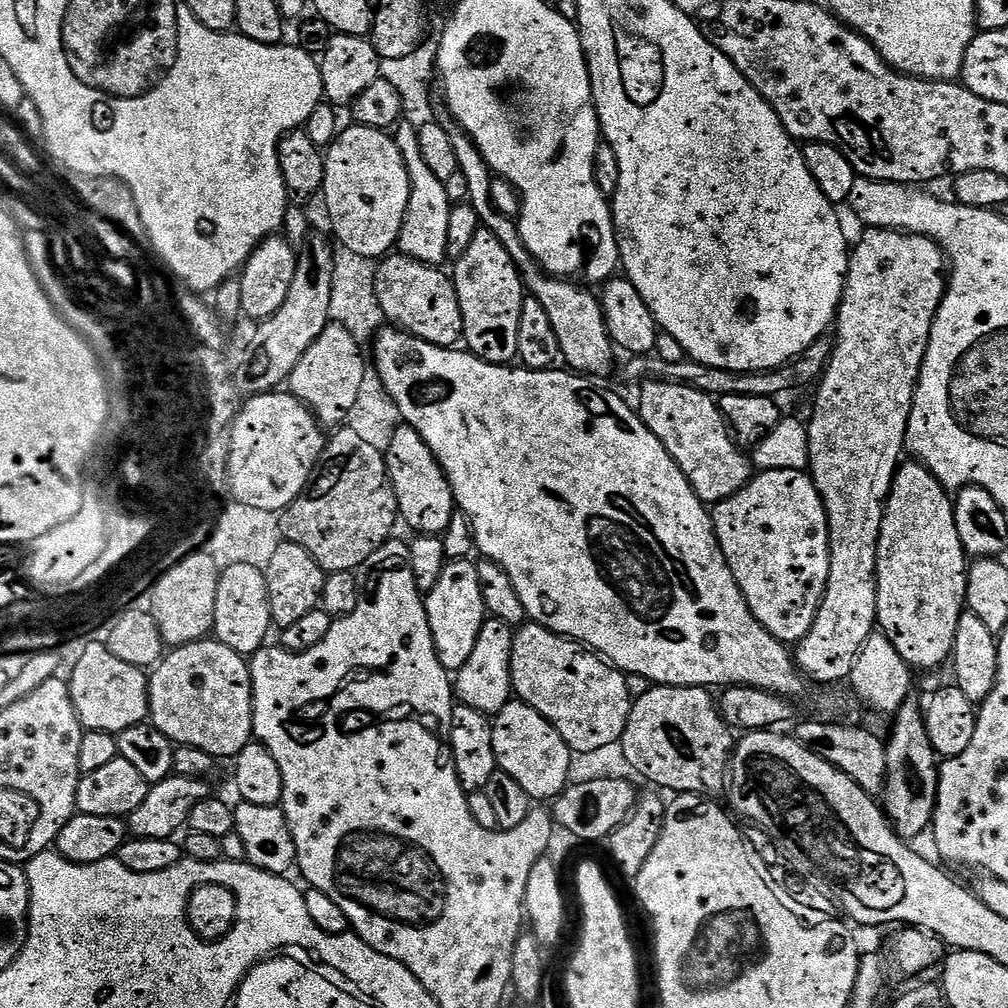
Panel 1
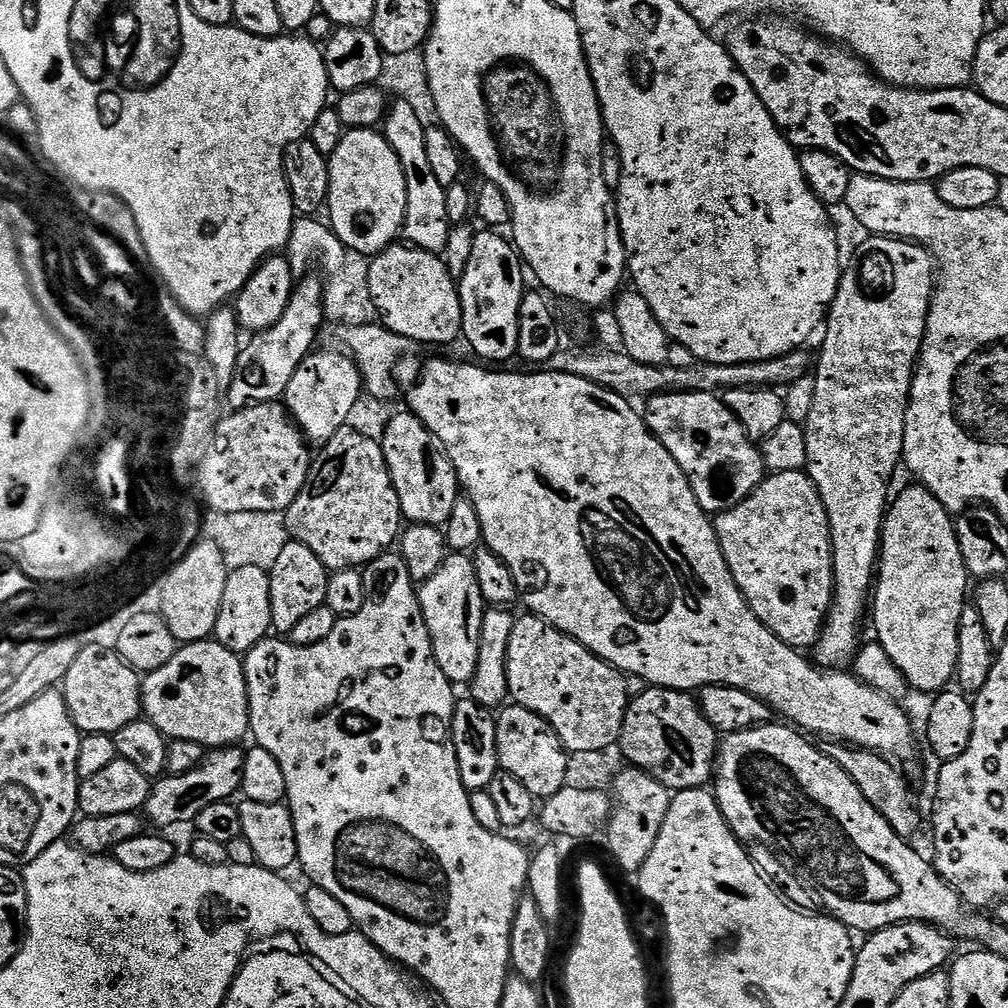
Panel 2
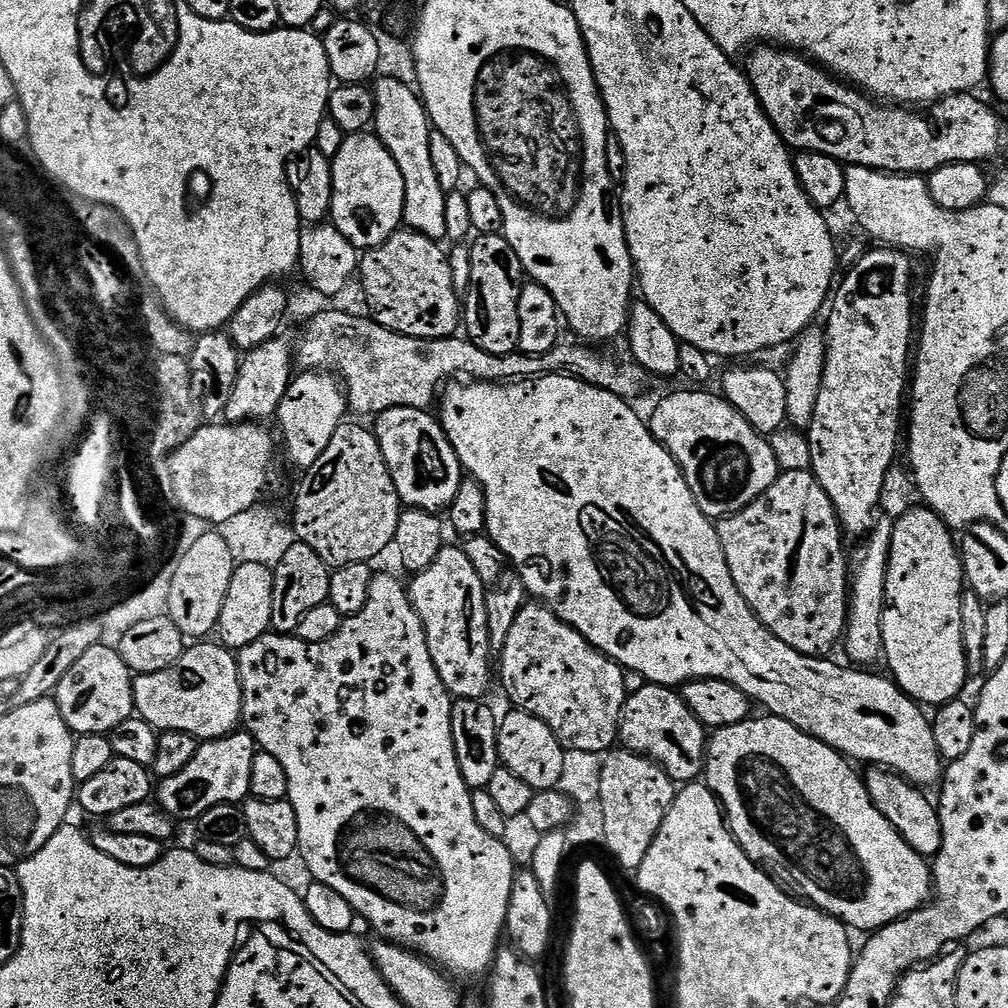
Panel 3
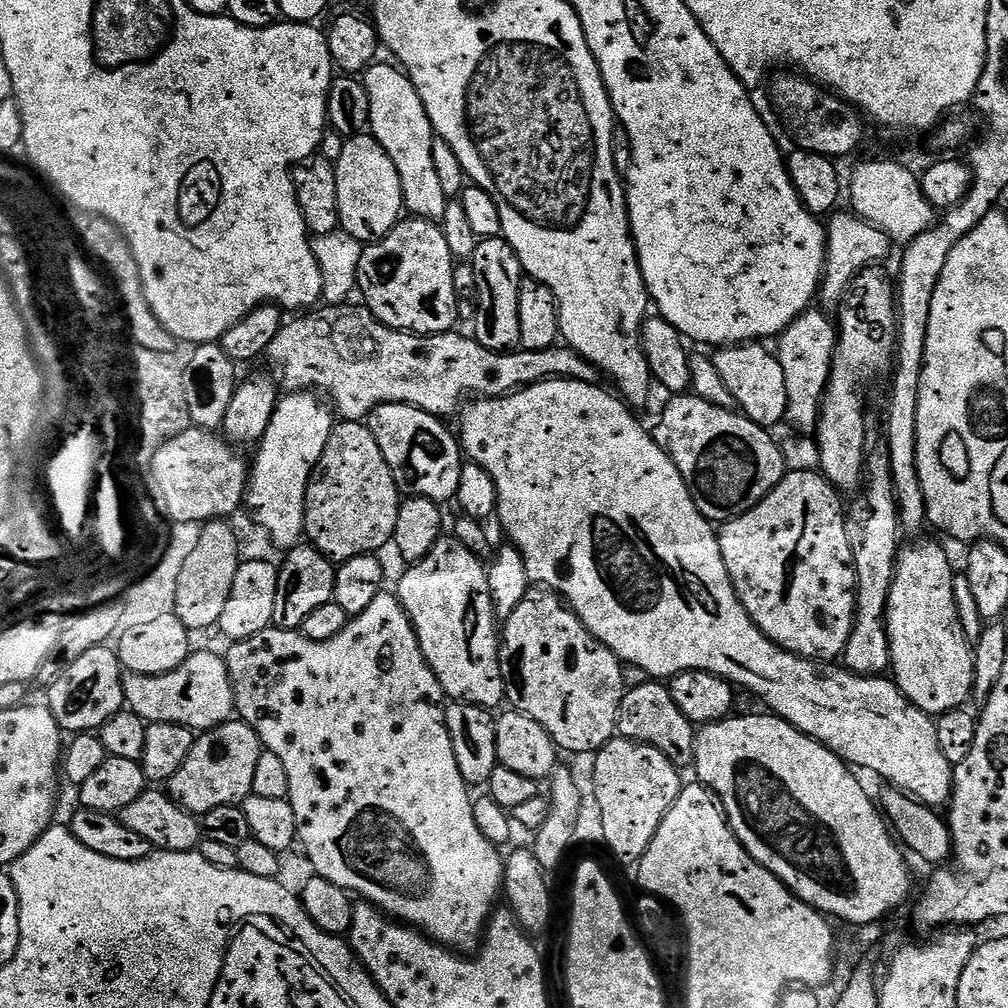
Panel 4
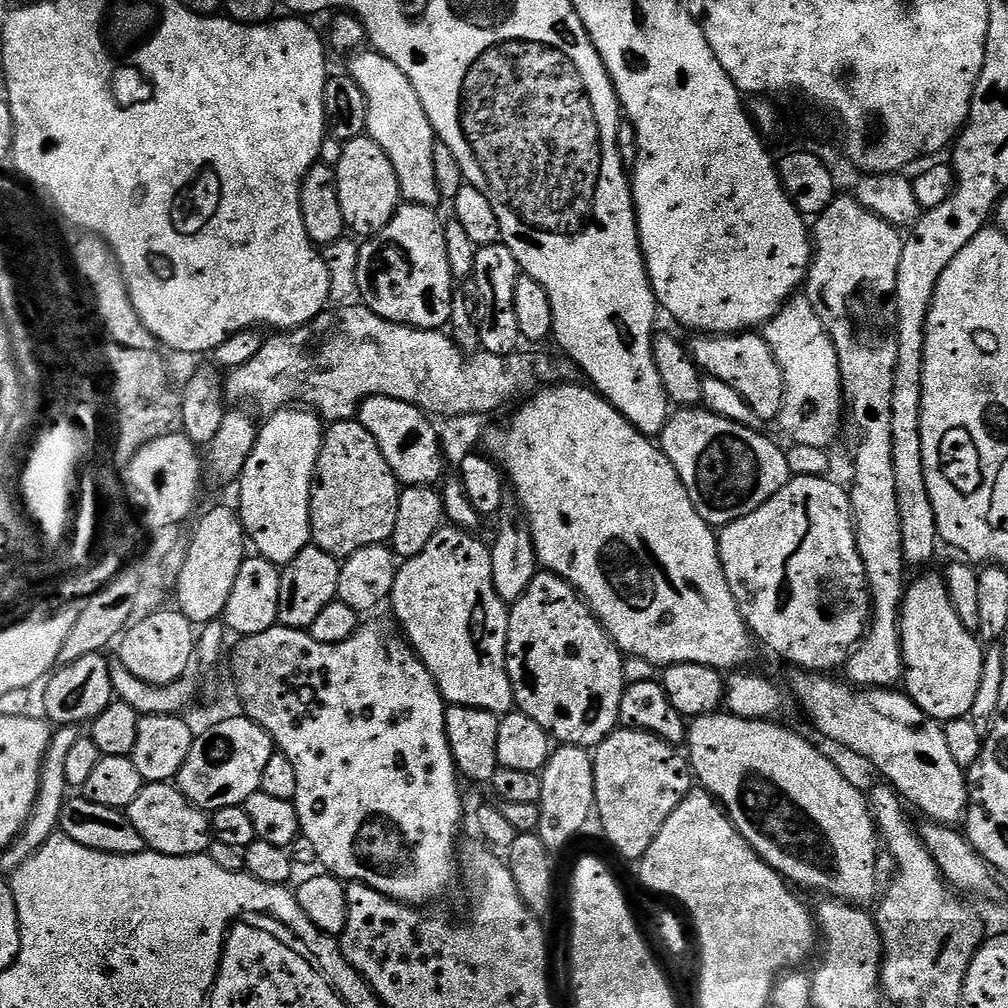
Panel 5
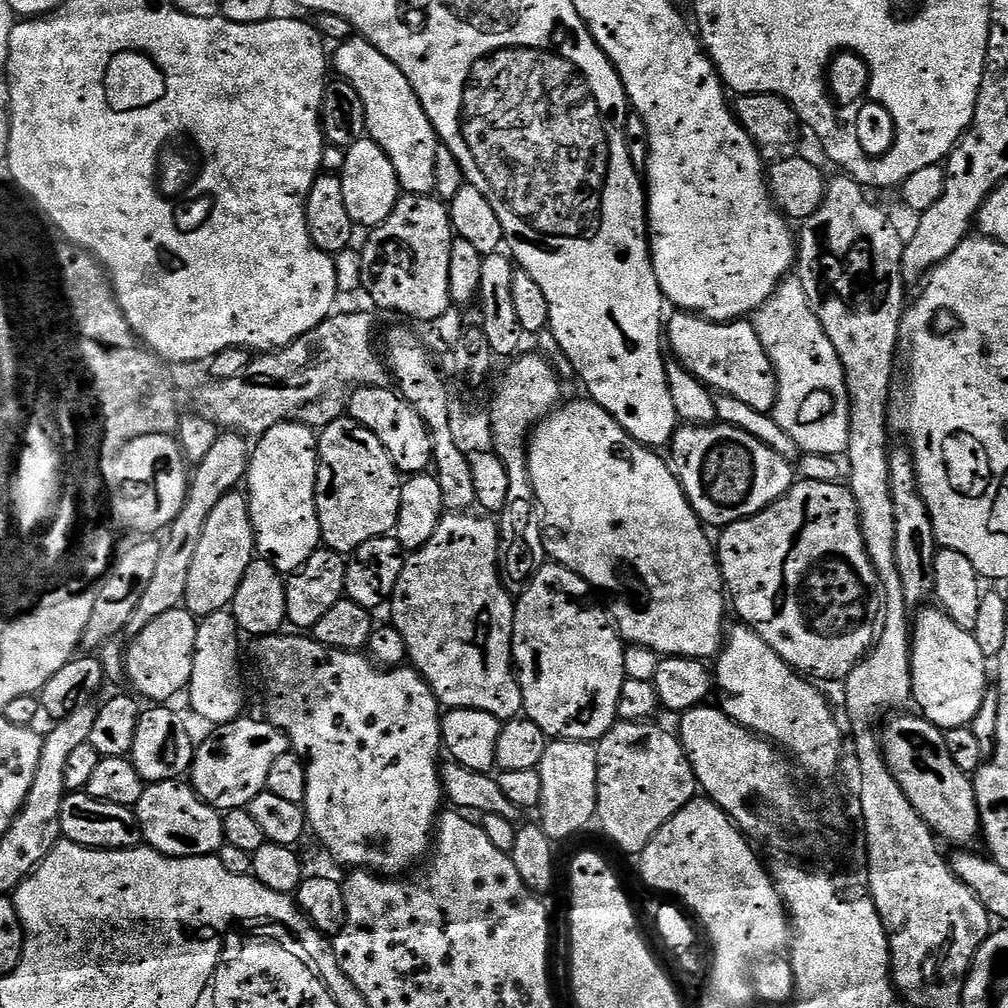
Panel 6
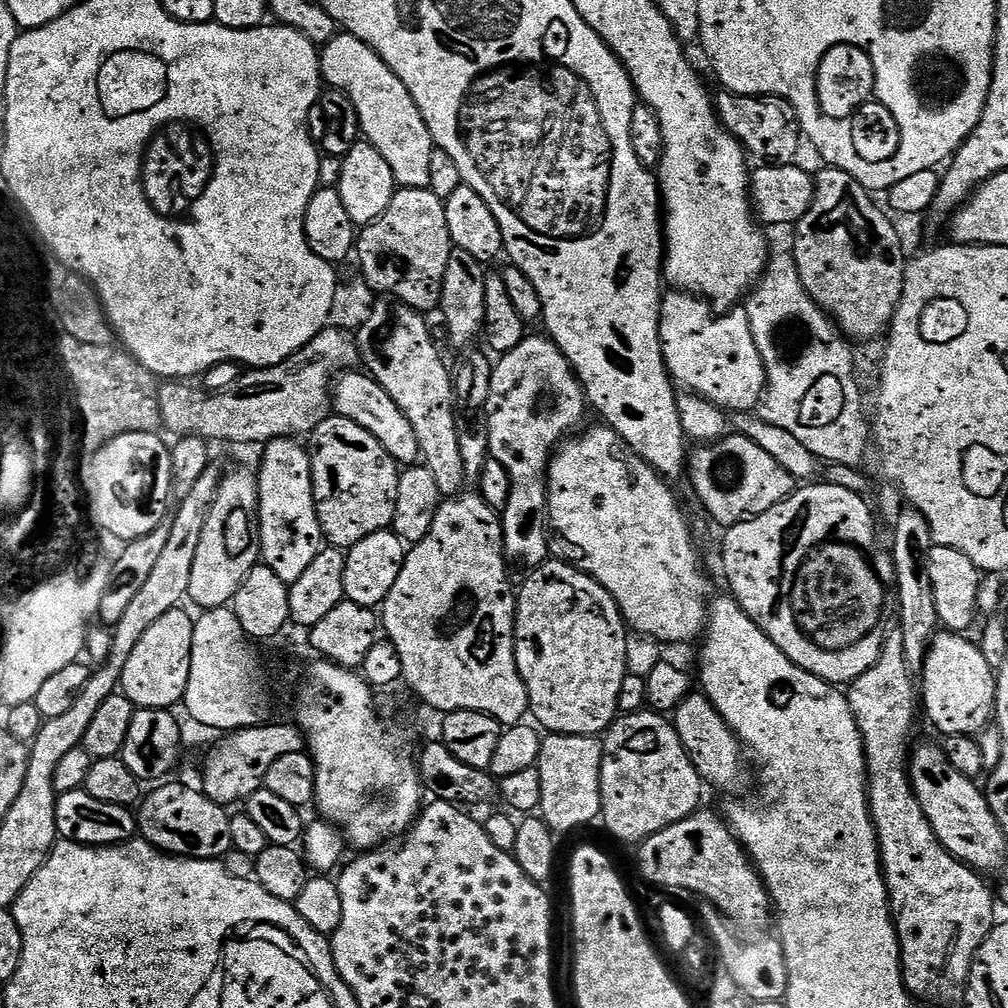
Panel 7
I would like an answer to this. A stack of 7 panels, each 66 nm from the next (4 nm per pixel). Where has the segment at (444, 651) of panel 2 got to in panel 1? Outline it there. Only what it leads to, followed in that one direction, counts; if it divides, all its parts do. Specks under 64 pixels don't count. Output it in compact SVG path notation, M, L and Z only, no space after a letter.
M471 559L445 563L442 578L438 578L438 586L426 594L424 609L442 666L450 674L459 672L462 666L466 666L466 658L474 654L474 642L478 642L478 634L486 619L476 564Z

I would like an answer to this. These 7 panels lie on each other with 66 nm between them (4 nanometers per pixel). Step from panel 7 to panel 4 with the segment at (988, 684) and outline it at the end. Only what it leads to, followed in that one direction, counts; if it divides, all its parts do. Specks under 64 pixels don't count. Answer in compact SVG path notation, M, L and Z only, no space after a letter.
M912 544L901 547L896 560L896 577L888 599L888 637L892 655L891 675L904 695L914 706L935 718L943 712L963 708L972 696L974 678L974 648L962 630L958 606L954 598L954 571L948 552L940 544Z

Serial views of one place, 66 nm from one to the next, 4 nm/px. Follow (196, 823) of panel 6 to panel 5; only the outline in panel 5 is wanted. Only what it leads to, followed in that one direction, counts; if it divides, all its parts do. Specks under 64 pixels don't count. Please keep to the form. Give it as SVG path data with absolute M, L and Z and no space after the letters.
M145 783L138 798L130 802L126 811L138 834L142 834L145 845L153 852L167 856L202 856L214 843L209 813L189 802L175 783Z

